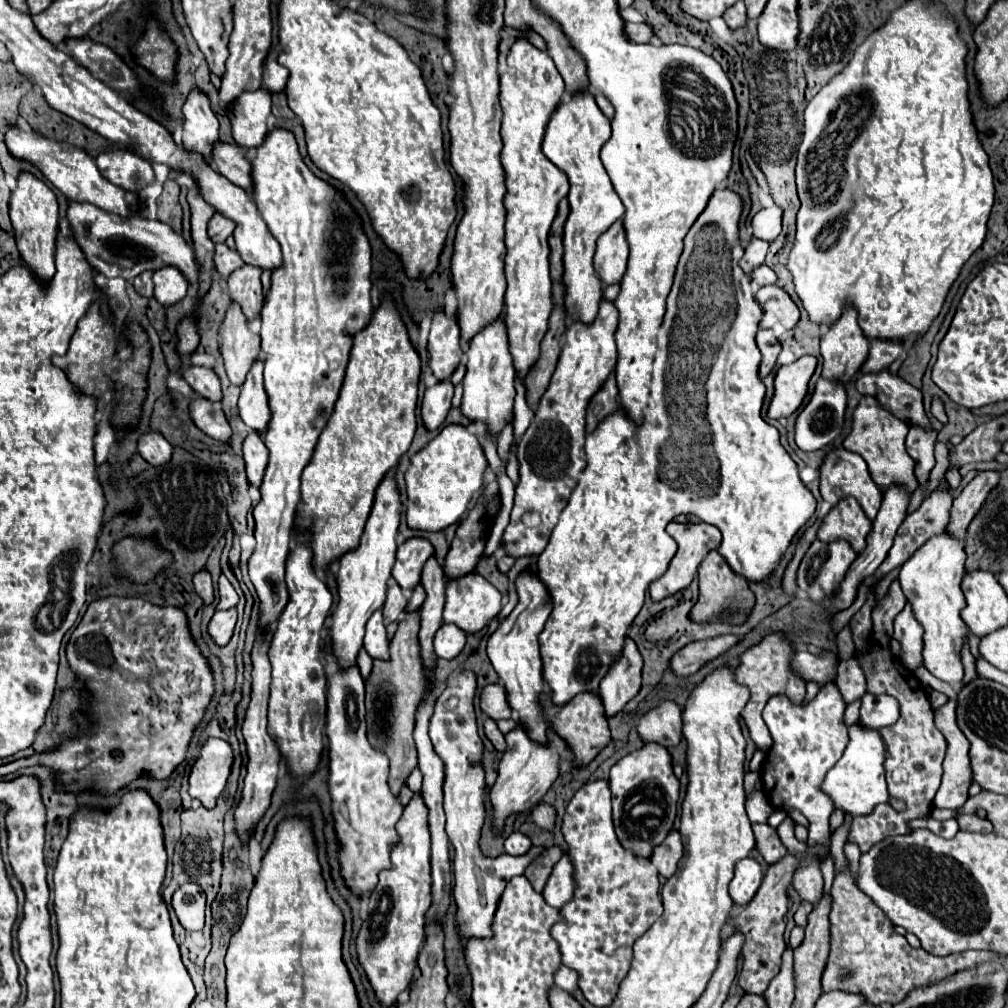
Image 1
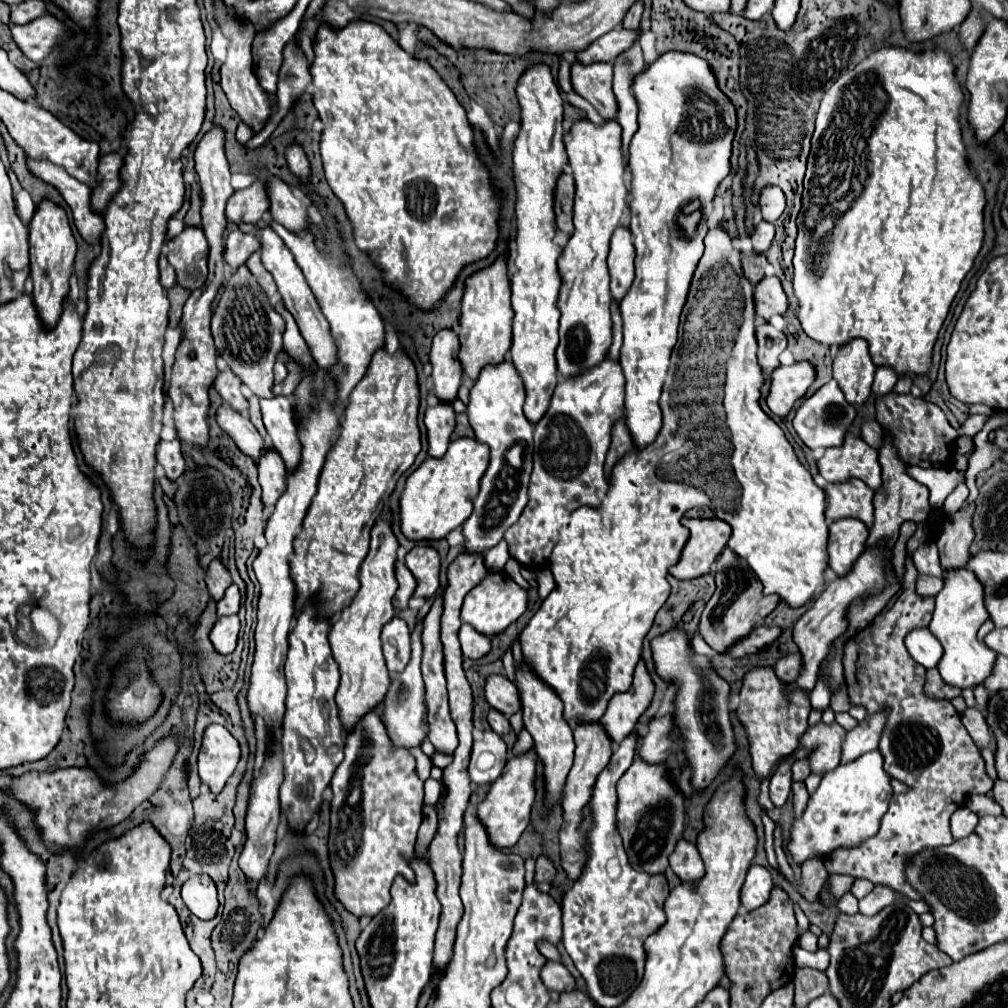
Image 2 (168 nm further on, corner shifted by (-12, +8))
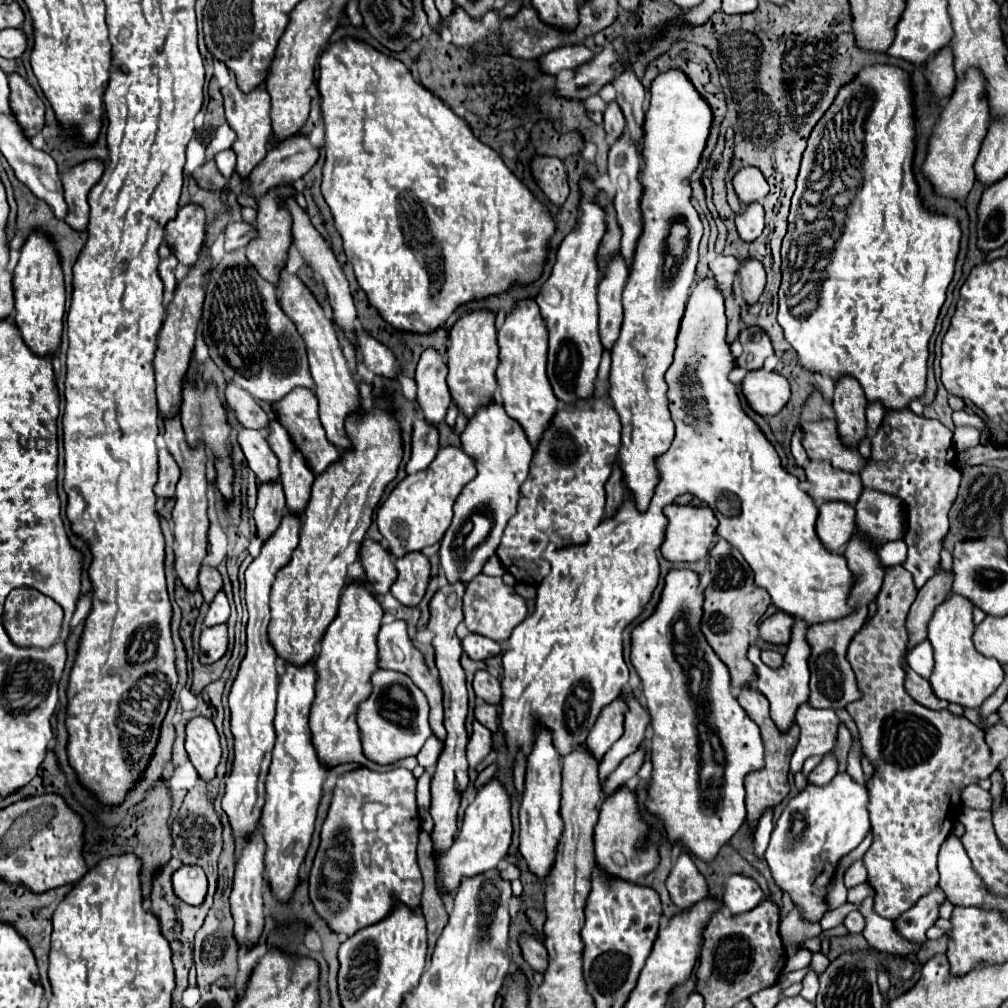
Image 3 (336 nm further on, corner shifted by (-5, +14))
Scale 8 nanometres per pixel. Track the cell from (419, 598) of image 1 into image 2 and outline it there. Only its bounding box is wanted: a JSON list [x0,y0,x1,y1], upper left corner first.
[384,619,428,747]

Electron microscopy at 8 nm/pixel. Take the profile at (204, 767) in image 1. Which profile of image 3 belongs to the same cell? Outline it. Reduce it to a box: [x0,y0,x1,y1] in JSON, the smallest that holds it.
[185,717,221,781]

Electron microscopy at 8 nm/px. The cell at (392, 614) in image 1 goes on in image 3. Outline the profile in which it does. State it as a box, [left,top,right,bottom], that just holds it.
[359,537,397,595]

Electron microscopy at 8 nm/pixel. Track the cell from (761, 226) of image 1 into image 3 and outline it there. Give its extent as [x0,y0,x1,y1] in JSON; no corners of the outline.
[733,167,769,205]

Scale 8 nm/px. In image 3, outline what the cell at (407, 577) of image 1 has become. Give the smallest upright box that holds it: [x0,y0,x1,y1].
[391,553,431,607]

